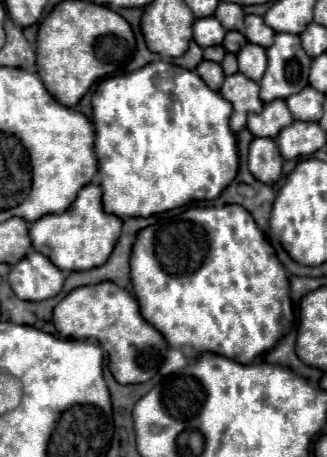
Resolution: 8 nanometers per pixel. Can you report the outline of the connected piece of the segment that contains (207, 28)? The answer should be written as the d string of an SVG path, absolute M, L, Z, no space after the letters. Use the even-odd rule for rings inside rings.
M208 16L204 20L196 20L194 22L194 42L200 46L200 48L208 48L208 46L216 46L216 44L222 44L224 40L224 26L214 18L214 16Z

